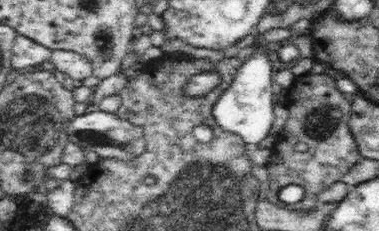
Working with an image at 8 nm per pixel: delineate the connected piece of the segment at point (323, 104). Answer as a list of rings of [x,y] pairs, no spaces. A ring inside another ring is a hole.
[[[306,73],[295,76],[292,85],[285,93],[283,104],[289,112],[285,126],[276,134],[272,144],[274,160],[264,165],[268,180],[264,184],[262,198],[272,205],[287,207],[277,199],[276,192],[285,185],[300,185],[305,190],[305,197],[298,207],[308,211],[313,208],[319,193],[329,189],[362,159],[354,137],[347,126],[351,117],[350,100],[335,85],[334,78],[322,73]]]

